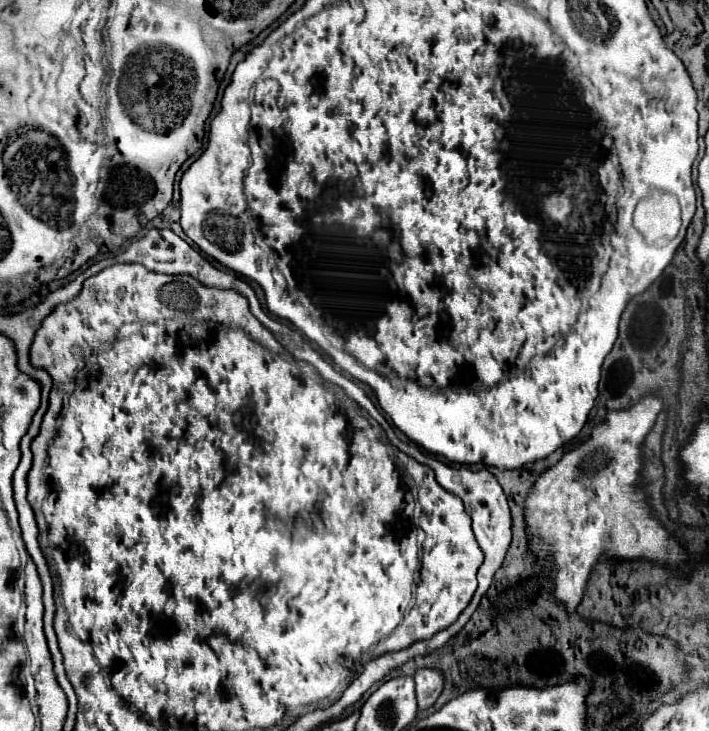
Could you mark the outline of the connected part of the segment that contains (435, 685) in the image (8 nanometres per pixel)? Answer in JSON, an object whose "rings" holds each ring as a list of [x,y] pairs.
{"rings":[[[418,670],[418,674],[414,676],[414,682],[416,682],[416,700],[418,700],[418,708],[420,710],[426,710],[430,708],[436,698],[440,696],[442,692],[442,686],[444,686],[444,676],[438,672],[438,670]]]}

